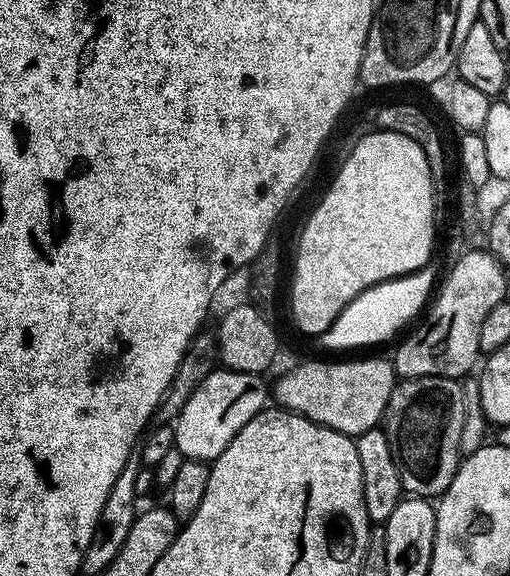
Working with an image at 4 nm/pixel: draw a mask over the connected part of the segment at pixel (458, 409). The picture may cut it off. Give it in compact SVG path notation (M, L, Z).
M407 377L395 384L388 399L386 414L380 427L385 431L388 447L392 447L392 459L398 468L403 490L407 494L437 499L452 483L463 455L460 449L460 433L465 424L465 405L462 386L452 377Z

